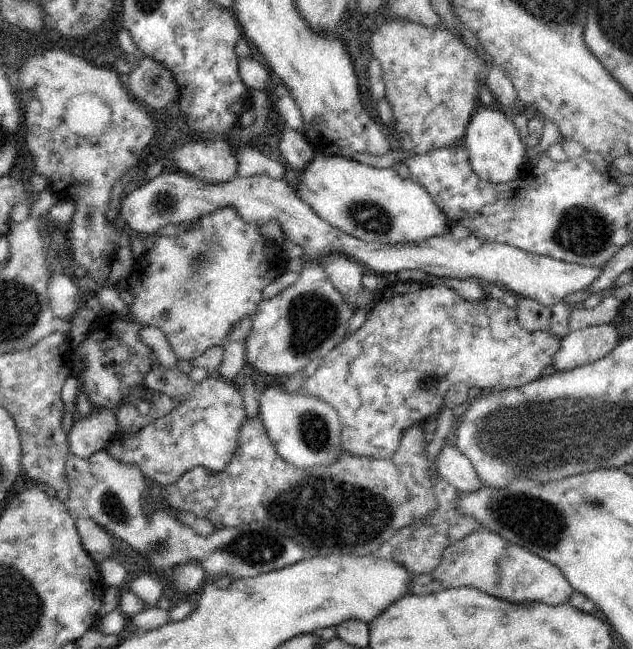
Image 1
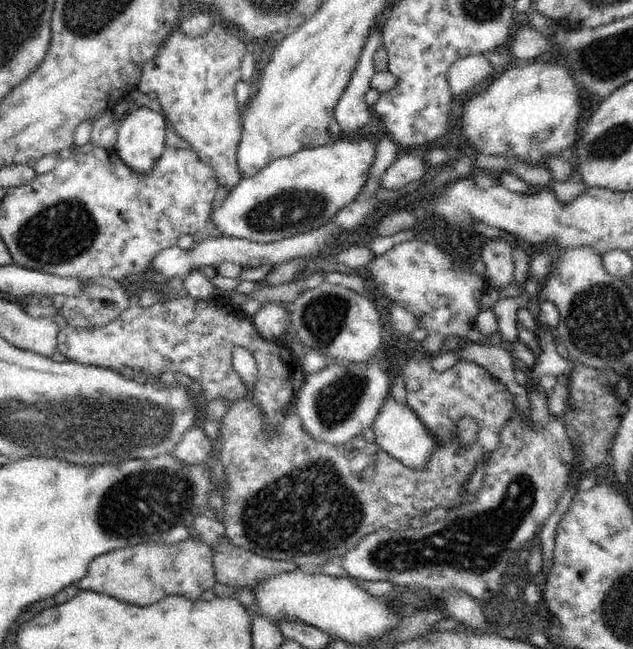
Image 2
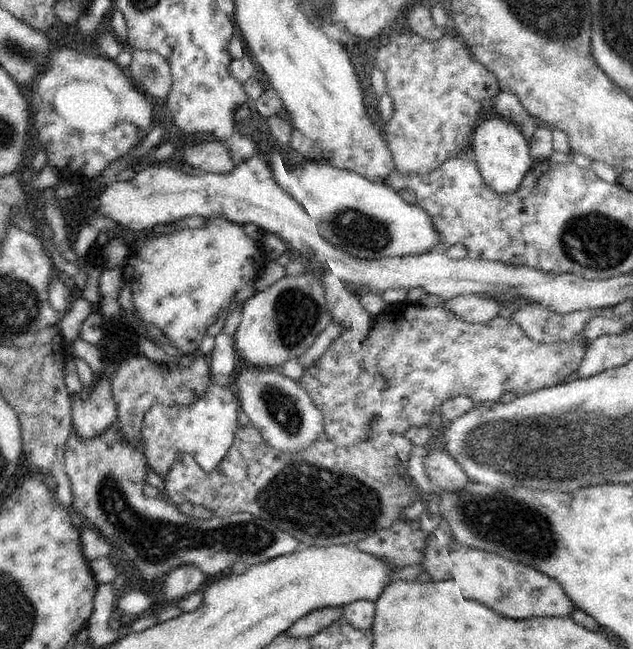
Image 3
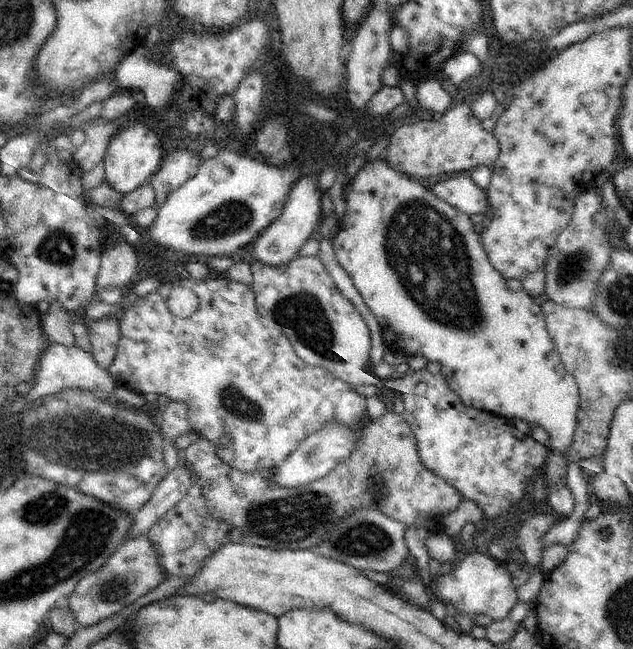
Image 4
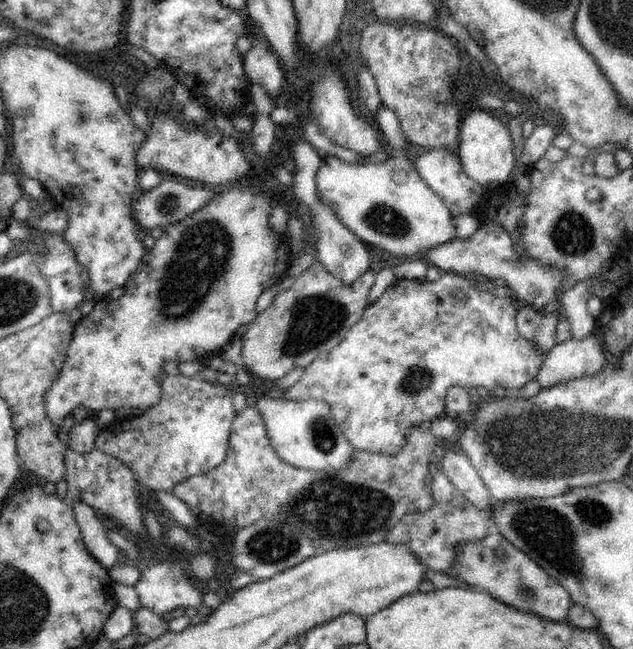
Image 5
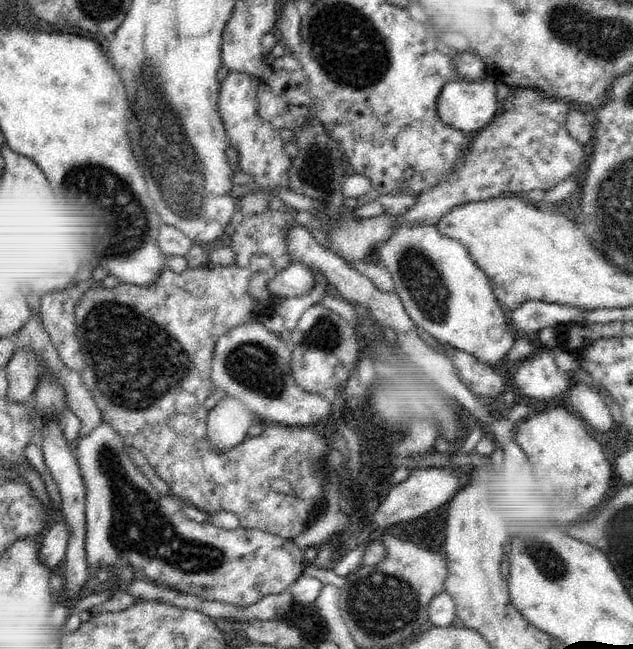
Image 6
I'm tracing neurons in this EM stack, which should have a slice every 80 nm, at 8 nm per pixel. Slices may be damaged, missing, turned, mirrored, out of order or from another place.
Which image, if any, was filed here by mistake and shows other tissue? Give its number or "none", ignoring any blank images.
none

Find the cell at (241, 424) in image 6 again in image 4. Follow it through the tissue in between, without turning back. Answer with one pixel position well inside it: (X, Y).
(488, 461)

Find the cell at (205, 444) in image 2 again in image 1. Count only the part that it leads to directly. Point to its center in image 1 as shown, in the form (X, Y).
(451, 465)

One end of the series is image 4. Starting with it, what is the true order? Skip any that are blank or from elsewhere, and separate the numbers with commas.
4, 5, 1, 3, 2, 6

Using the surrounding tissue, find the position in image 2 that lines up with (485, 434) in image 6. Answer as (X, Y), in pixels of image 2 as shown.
(457, 183)

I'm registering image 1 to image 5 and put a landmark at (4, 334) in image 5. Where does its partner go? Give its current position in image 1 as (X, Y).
(4, 341)

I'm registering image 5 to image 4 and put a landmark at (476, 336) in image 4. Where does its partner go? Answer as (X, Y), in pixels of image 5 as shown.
(143, 339)

